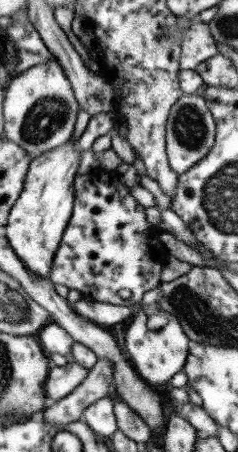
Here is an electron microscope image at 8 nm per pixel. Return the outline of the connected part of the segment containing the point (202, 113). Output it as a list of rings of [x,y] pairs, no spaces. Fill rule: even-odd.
[[[187,94],[173,104],[166,124],[166,152],[171,169],[179,176],[201,161],[215,142],[216,125],[205,99]]]

